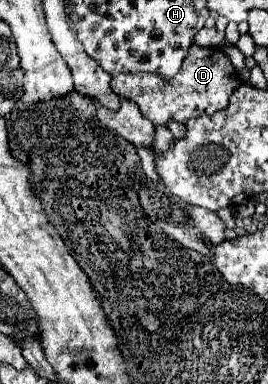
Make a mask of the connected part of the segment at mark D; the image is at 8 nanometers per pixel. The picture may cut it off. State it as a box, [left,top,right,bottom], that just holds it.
[111,45,241,125]

